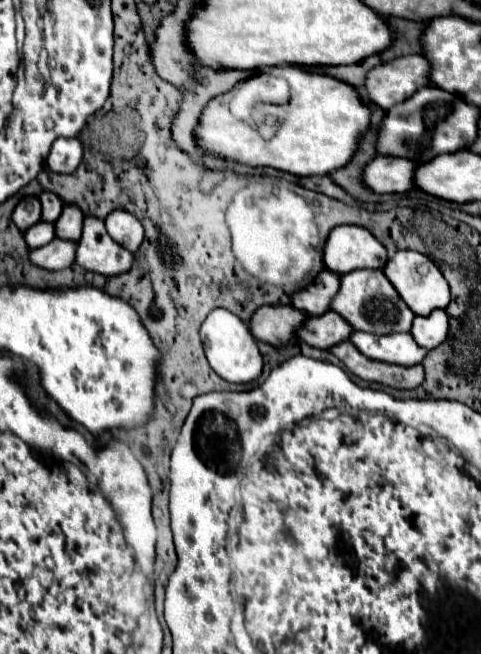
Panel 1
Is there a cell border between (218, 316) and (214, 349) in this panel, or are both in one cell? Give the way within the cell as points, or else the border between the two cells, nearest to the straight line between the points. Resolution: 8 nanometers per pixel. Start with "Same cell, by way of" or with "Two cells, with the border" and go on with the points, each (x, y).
Same cell, by way of (217, 333)

